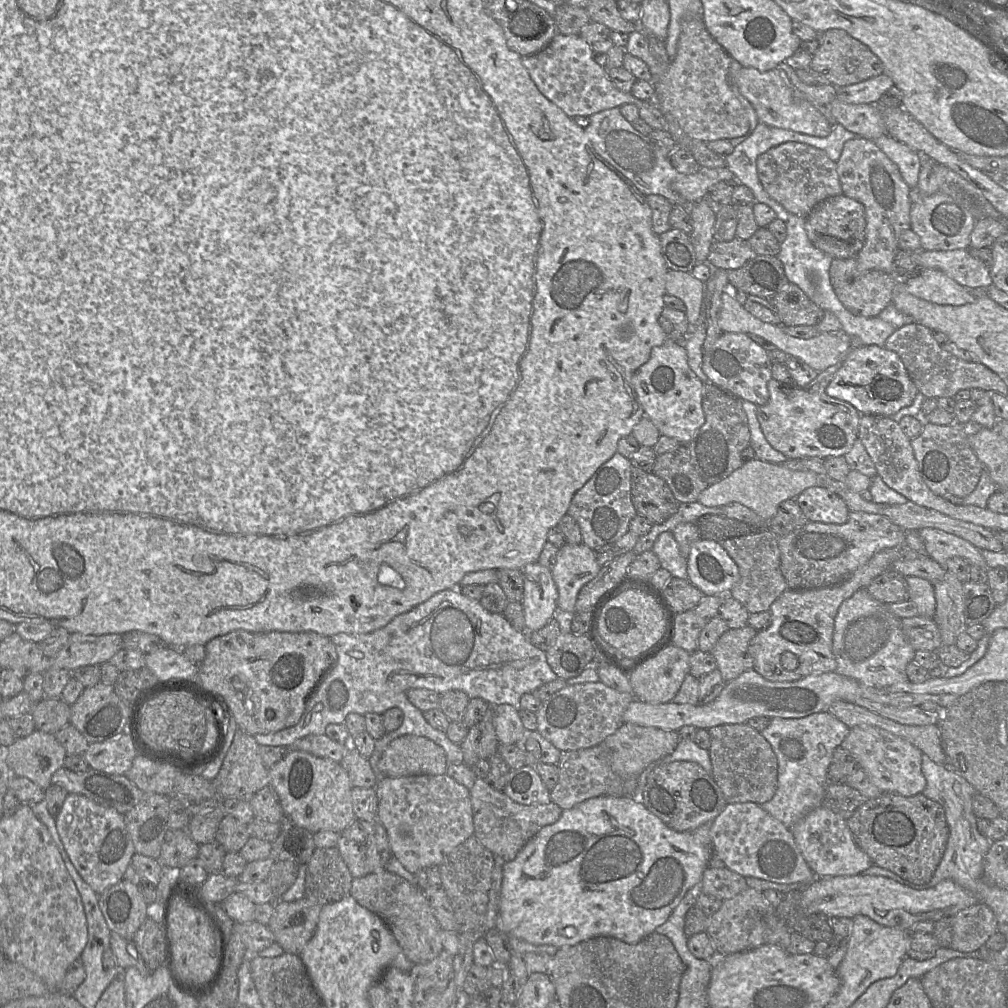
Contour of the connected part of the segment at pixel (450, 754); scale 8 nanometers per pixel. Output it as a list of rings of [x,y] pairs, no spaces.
[[[459,588],[440,591],[411,611],[395,617],[385,627],[368,634],[339,633],[331,637],[337,651],[334,667],[320,682],[307,701],[307,706],[299,722],[290,728],[270,734],[256,734],[255,741],[263,746],[288,748],[294,742],[309,735],[324,735],[329,724],[344,724],[350,713],[366,715],[377,713],[383,715],[391,708],[399,708],[404,713],[402,725],[375,741],[374,751],[369,758],[371,767],[377,777],[377,784],[384,778],[378,762],[394,739],[404,735],[426,737],[441,746],[450,764],[463,763],[461,746],[453,743],[446,732],[433,728],[424,718],[423,712],[416,708],[407,698],[407,691],[423,688],[443,694],[450,690],[461,690],[470,698],[482,698],[491,706],[509,704],[520,708],[520,698],[540,686],[556,680],[558,676],[547,663],[546,652],[535,647],[528,639],[527,632],[515,629],[503,614],[491,613],[480,601],[464,595]]]

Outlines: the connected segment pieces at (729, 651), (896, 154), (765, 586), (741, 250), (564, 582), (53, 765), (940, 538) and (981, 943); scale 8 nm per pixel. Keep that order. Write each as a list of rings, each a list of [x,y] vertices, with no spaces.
[[[749,625],[729,628],[717,641],[711,653],[725,682],[730,682],[745,671],[754,669],[754,659],[749,653],[749,645],[757,632]]]
[[[888,134],[877,138],[874,142],[897,165],[903,180],[910,189],[916,188],[921,169],[919,154]]]
[[[768,528],[753,534],[724,540],[721,545],[739,568],[740,580],[727,595],[738,600],[749,613],[769,611],[771,605],[788,589],[781,571],[778,536]]]
[[[735,237],[727,242],[714,241],[710,247],[708,262],[718,269],[734,270],[756,256],[747,240]]]
[[[565,543],[559,548],[551,572],[558,590],[557,609],[560,612],[575,614],[579,591],[596,577],[601,567],[596,560],[595,551],[584,543]]]
[[[34,730],[24,738],[16,738],[14,743],[5,749],[6,762],[12,776],[26,777],[37,784],[44,791],[51,785],[51,776],[63,767],[67,753],[57,741],[54,734]]]
[[[923,528],[919,534],[924,542],[925,553],[941,565],[952,557],[966,559],[985,571],[989,569],[981,550],[968,541],[943,530]]]
[[[976,903],[952,917],[952,941],[950,948],[960,952],[975,952],[986,948],[988,939],[998,932],[993,911],[983,903]]]

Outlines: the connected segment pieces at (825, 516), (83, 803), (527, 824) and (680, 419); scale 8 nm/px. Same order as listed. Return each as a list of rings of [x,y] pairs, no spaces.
[[[824,486],[805,489],[796,501],[810,522],[844,524],[848,520],[850,510],[845,501]]]
[[[69,793],[55,817],[56,829],[72,864],[83,880],[100,895],[123,879],[136,853],[124,822],[124,814],[103,806],[90,798]]]
[[[477,778],[470,790],[474,834],[494,856],[512,861],[525,844],[541,828],[559,820],[563,810],[553,802],[523,805],[513,801],[504,792],[493,789],[485,779]]]
[[[666,341],[653,347],[649,360],[634,373],[632,385],[644,414],[657,427],[661,435],[688,444],[704,424],[702,409],[704,383],[691,370],[683,341]]]

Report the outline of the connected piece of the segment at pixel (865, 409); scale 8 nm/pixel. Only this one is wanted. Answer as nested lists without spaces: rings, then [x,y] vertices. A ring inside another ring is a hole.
[[[855,345],[846,354],[834,378],[826,387],[830,397],[850,403],[861,415],[892,416],[910,406],[918,389],[894,351],[877,345]]]

